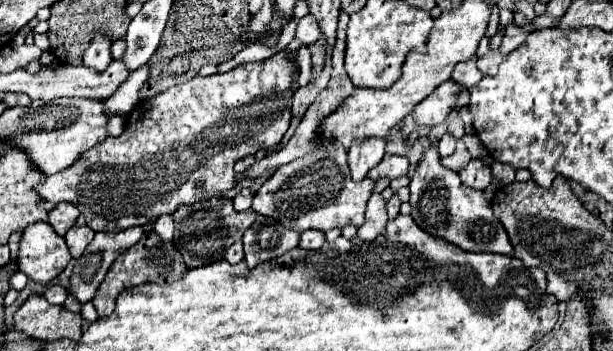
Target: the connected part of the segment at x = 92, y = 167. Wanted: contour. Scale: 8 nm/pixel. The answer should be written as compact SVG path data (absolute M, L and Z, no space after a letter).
M283 47L281 51L277 51L273 57L265 59L265 61L257 61L257 63L247 63L247 65L239 65L235 67L233 71L229 73L223 73L223 75L209 75L209 77L193 77L191 81L187 83L181 83L181 85L173 85L169 87L165 93L159 93L155 95L153 99L145 99L141 103L137 103L137 107L127 115L127 123L125 123L125 131L121 137L109 137L105 139L101 145L85 151L79 161L71 167L67 167L65 171L61 173L55 173L55 175L49 175L47 179L43 179L37 187L37 193L45 199L45 201L51 201L51 203L59 203L59 201L67 201L67 203L73 203L75 207L81 207L83 209L83 215L87 219L87 225L95 231L125 231L129 227L143 227L151 221L155 221L157 217L165 215L165 213L173 213L179 205L187 203L195 203L195 201L201 201L201 199L209 199L209 197L215 197L215 195L223 195L225 191L233 189L237 185L237 179L235 179L235 163L239 159L245 159L249 155L255 155L259 149L271 149L275 145L281 143L283 135L287 133L289 129L289 123L291 123L291 95L295 93L295 83L293 83L293 75L297 71L297 63L293 61L293 55L287 51L287 47Z

